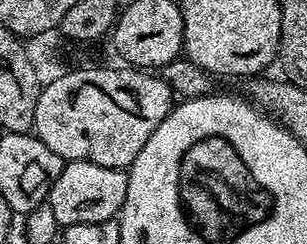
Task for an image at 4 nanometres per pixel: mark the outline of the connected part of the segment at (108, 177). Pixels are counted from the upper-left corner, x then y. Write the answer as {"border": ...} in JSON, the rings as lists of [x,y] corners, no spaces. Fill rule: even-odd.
{"border":[[[68,161],[61,175],[57,175],[57,183],[53,183],[45,203],[53,207],[59,226],[66,227],[73,223],[101,223],[118,218],[126,194],[127,174],[124,170],[101,167],[88,161]]]}

